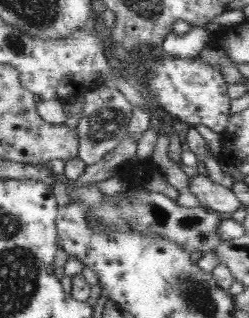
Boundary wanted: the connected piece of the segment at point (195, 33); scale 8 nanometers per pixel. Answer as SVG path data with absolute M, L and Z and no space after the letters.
M190 25L185 33L168 33L162 46L167 54L173 56L196 56L208 47L209 41L206 27Z

